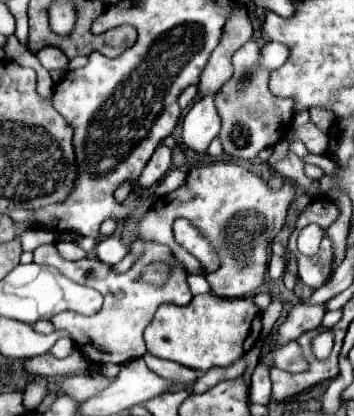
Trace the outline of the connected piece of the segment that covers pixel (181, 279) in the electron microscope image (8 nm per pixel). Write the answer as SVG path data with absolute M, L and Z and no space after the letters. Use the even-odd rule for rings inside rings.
M143 241L145 251L143 255L134 263L127 273L117 273L111 265L99 261L99 259L79 259L79 261L67 261L63 257L59 257L59 253L55 251L55 245L41 245L33 251L33 261L39 265L51 265L55 269L59 269L61 275L67 275L71 281L87 285L97 289L103 295L103 307L99 313L85 317L85 315L77 315L77 313L59 313L57 317L51 317L51 323L55 325L55 329L59 331L67 331L71 335L71 339L75 341L75 345L87 355L87 343L91 343L97 351L107 353L109 357L105 359L95 359L93 363L115 363L115 365L123 365L131 359L143 357L145 355L145 341L143 341L143 331L145 327L151 323L155 311L159 305L163 303L173 303L173 305L185 306L190 303L193 298L187 279L186 273L183 272L181 266L169 249L163 245L153 242ZM163 262L171 267L171 275L163 285L151 285L143 279L143 270L150 263Z

